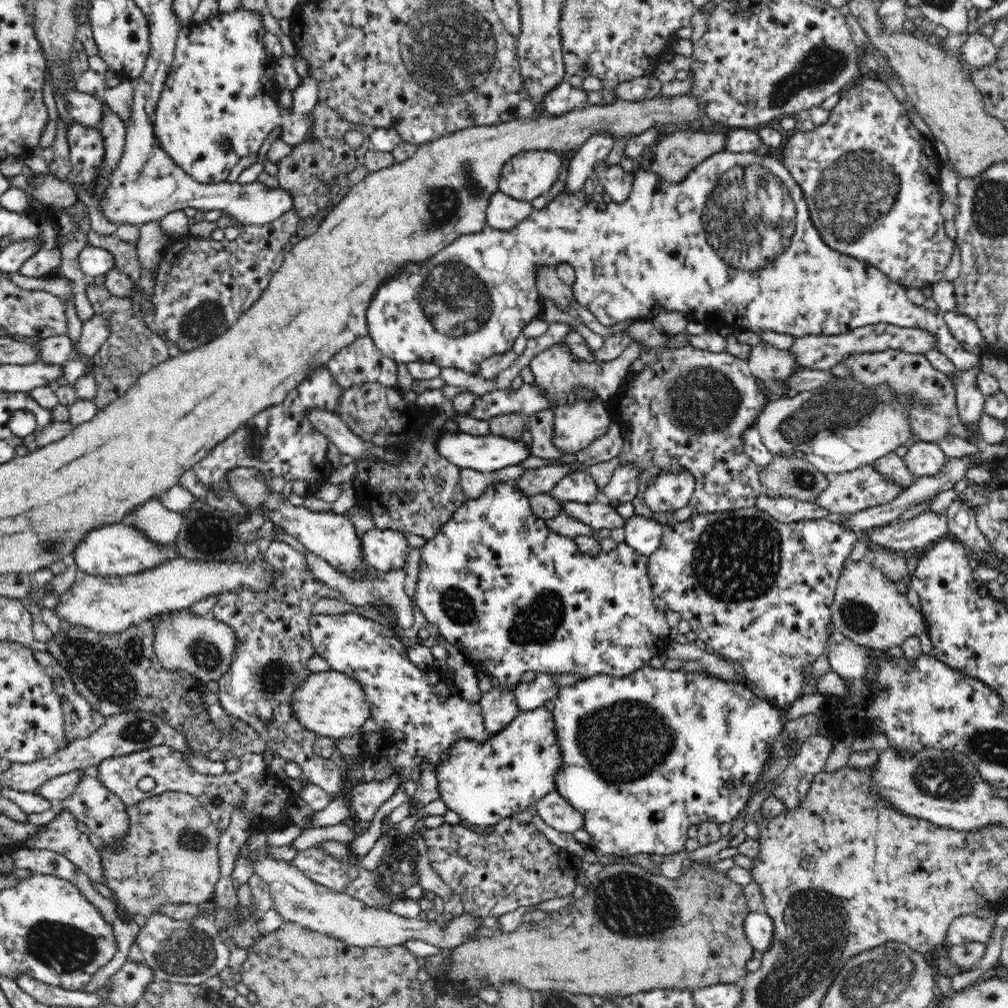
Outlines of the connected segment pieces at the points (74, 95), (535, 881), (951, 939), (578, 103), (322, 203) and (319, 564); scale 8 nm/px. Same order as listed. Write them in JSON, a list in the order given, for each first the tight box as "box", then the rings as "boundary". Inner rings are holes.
[{"box":[63,88,103,130],"boundary":[[[73,88],[63,95],[69,116],[73,121],[83,124],[86,128],[99,130],[103,102],[99,94],[92,95]]]},{"box":[421,815,575,918],"boundary":[[[510,815],[495,824],[494,831],[484,835],[464,827],[462,824],[442,823],[438,828],[424,829],[421,837],[427,844],[429,863],[442,881],[460,895],[466,914],[475,918],[501,916],[514,912],[521,906],[538,905],[546,900],[572,895],[575,883],[574,869],[566,863],[566,850],[554,845],[531,821],[518,821],[517,815]]]},{"box":[946,915,994,945],"boundary":[[[963,915],[956,918],[946,930],[946,944],[962,945],[968,942],[978,942],[986,945],[992,938],[994,922],[978,918],[975,915]]]},{"box":[541,80,588,116],"boundary":[[[562,80],[546,94],[541,103],[548,114],[555,116],[573,111],[575,108],[584,108],[588,105],[586,100],[587,91],[574,88],[568,80]]]},{"box":[276,101,375,218],"boundary":[[[321,101],[316,102],[312,110],[310,138],[298,146],[292,146],[290,154],[276,164],[279,186],[291,194],[294,209],[296,209],[295,213],[299,218],[314,217],[314,214],[318,214],[332,202],[332,198],[326,198],[328,182],[332,178],[340,174],[348,174],[356,166],[365,164],[365,154],[372,148],[370,134],[374,132],[374,129],[375,127],[370,125],[348,122],[326,104]],[[350,130],[358,130],[363,134],[363,145],[358,149],[352,149],[343,139],[344,134]]]},{"box":[304,550,414,631],"boundary":[[[307,550],[304,559],[306,559],[306,565],[308,565],[308,569],[314,573],[316,579],[338,590],[350,604],[368,606],[374,610],[378,610],[380,607],[392,607],[392,611],[394,611],[394,615],[396,615],[396,620],[391,621],[393,622],[393,627],[398,626],[402,631],[412,628],[412,624],[414,624],[414,611],[412,611],[412,601],[410,597],[406,595],[406,590],[404,589],[404,576],[406,576],[406,571],[404,571],[402,567],[390,573],[381,574],[379,579],[350,579],[350,577],[347,577],[344,573],[340,573],[336,567],[328,564],[320,555],[316,555]]]}]

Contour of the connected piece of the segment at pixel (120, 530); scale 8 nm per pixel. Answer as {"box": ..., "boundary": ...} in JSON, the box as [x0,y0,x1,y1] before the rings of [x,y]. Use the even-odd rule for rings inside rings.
{"box":[73,522,169,576],"boundary":[[[120,522],[88,532],[73,553],[73,558],[77,570],[82,570],[84,573],[96,576],[126,576],[156,568],[169,561],[165,553],[168,547],[152,543],[144,532]]]}

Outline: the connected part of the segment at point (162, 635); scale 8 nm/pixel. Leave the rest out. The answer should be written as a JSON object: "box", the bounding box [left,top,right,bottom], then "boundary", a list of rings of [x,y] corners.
{"box":[153,610,237,684],"boundary":[[[180,610],[161,614],[153,641],[157,659],[165,670],[186,671],[202,684],[207,684],[218,680],[229,669],[237,638],[233,628],[210,615],[203,617]]]}

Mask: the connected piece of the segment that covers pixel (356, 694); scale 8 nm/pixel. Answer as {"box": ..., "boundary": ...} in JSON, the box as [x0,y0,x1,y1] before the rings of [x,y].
{"box":[292,669,370,738],"boundary":[[[330,669],[326,672],[312,673],[292,694],[292,711],[302,727],[320,736],[350,738],[360,732],[364,722],[370,718],[370,703],[358,680],[342,672]]]}

